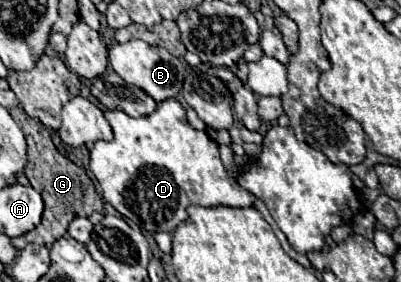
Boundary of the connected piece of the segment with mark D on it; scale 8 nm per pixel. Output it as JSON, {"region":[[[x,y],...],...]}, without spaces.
{"region":[[[166,99],[164,103],[158,105],[158,109],[152,115],[140,117],[140,119],[134,119],[134,117],[130,117],[118,109],[116,111],[104,111],[104,117],[114,131],[114,141],[110,141],[110,143],[96,141],[92,145],[90,169],[102,187],[104,199],[120,215],[124,215],[126,219],[136,223],[140,229],[144,229],[148,233],[156,233],[156,231],[172,233],[180,223],[190,221],[188,211],[186,211],[188,205],[194,203],[190,199],[190,193],[194,197],[202,195],[200,203],[206,203],[206,205],[218,205],[218,195],[220,195],[224,207],[250,207],[254,203],[252,193],[242,189],[232,177],[228,181],[226,169],[220,161],[218,145],[208,137],[206,131],[196,131],[188,125],[186,111],[178,99]]]}

